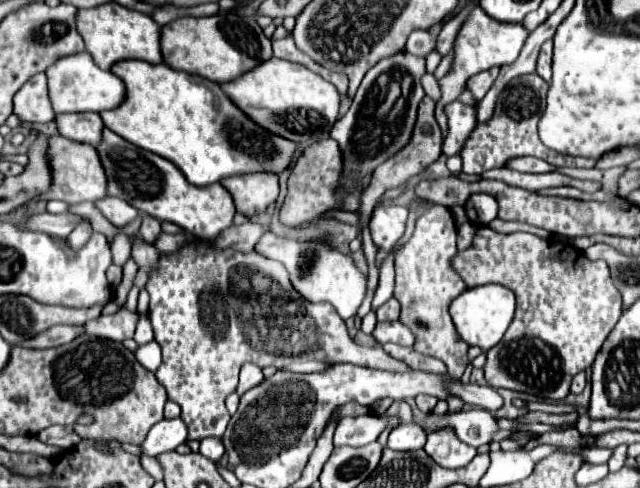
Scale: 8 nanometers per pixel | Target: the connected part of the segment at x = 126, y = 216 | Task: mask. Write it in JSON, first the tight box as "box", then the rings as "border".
{"box":[95,198,139,228],"border":[[[103,198],[99,202],[95,202],[95,206],[103,212],[103,216],[117,228],[127,226],[129,222],[133,222],[139,216],[139,210],[129,206],[129,202],[121,200],[121,198]]]}

